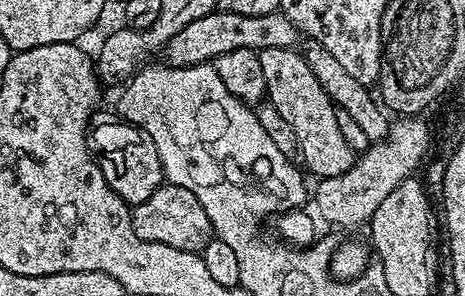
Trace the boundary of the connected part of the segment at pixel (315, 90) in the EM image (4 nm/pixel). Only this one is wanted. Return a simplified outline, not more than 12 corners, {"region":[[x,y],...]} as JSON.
{"region":[[298,48],[258,50],[266,100],[319,179],[357,155]]}

